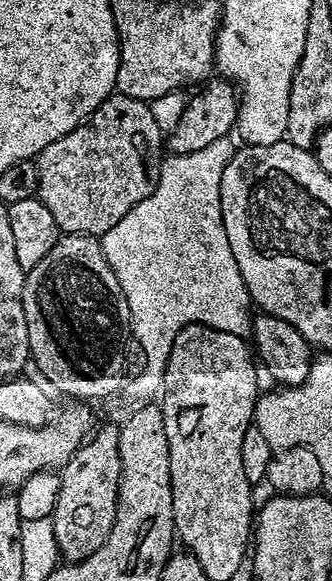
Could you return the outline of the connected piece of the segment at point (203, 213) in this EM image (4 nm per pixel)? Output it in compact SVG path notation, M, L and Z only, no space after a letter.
M231 136L214 139L202 151L187 153L185 157L165 156L160 162L154 191L102 235L104 254L130 307L131 336L146 351L145 378L163 378L174 339L187 325L205 325L243 338L252 332L252 298L248 296L238 263L234 263L234 251L230 251L230 239L226 239L226 227L222 223L222 171L226 171L238 148L232 140Z

